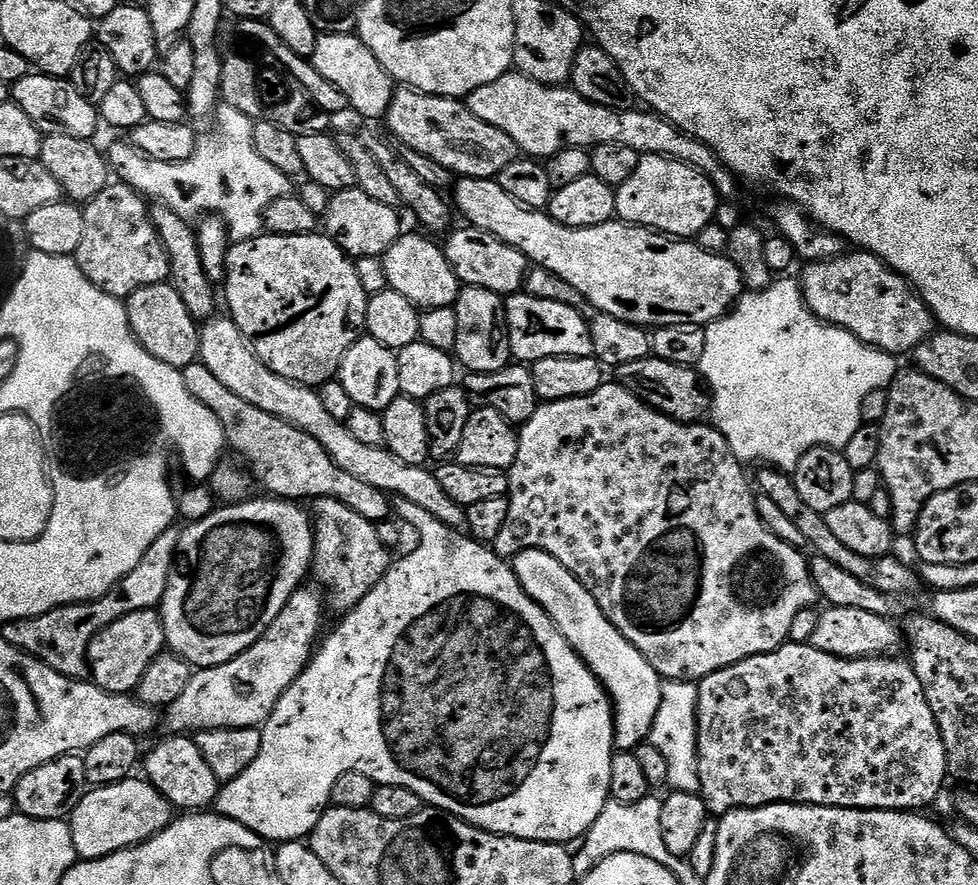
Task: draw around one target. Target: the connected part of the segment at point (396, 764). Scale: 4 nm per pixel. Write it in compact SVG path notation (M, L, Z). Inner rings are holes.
M397 499L394 504L394 512L397 517L401 516L399 519L405 525L408 523L414 531L420 532L420 545L409 556L404 556L401 560L399 557L388 569L386 575L380 579L378 586L374 586L374 590L370 590L370 594L366 594L366 598L362 598L362 602L358 602L358 606L354 606L352 611L341 619L344 621L337 626L336 632L330 633L329 636L327 633L323 637L322 643L315 649L312 659L304 667L303 674L288 687L286 694L282 694L278 706L274 706L270 718L262 725L262 746L258 750L258 758L254 758L254 762L250 762L250 766L246 766L246 770L242 770L242 774L238 774L238 778L227 781L221 787L220 792L216 795L215 811L219 815L246 826L251 832L258 834L266 841L300 842L311 836L314 826L318 826L318 818L321 812L331 801L334 782L338 782L338 778L342 778L342 774L357 772L358 774L366 774L366 778L373 780L377 786L381 784L406 786L406 790L414 790L414 794L418 794L418 798L425 805L440 808L443 812L448 812L451 816L457 816L460 820L465 820L467 824L473 824L475 828L481 828L487 832L496 832L500 836L513 836L523 840L537 840L538 842L550 842L551 844L565 846L571 845L571 840L573 842L579 841L590 830L590 826L594 826L598 814L602 814L602 810L608 805L610 799L608 795L610 790L610 762L616 748L616 717L612 715L612 699L608 697L608 691L600 685L600 680L589 670L586 662L582 662L582 658L572 649L570 642L566 642L566 638L562 638L558 626L554 626L554 622L548 617L546 610L542 610L542 606L538 606L538 602L534 602L534 598L530 598L530 594L526 594L526 590L513 574L512 565L507 559L497 556L491 547L485 546L481 541L473 540L471 535L438 522L438 518L434 518L434 514L426 514L426 510L422 510L422 506L414 506L414 502Z

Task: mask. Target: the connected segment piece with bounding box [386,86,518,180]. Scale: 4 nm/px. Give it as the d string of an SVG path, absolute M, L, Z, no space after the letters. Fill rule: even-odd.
M407 86L401 87L392 100L386 125L404 143L405 149L413 148L426 158L434 158L457 177L473 176L476 180L499 177L510 162L518 158L518 149L510 134L502 134L498 126L482 122L482 118L468 109L467 103L451 96L431 96Z

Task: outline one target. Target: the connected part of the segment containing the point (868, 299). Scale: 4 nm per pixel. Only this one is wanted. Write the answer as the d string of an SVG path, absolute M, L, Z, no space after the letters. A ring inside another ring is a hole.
M852 250L833 260L808 262L803 267L802 291L808 309L825 324L846 329L871 348L912 354L937 327L936 317L919 292L871 252Z

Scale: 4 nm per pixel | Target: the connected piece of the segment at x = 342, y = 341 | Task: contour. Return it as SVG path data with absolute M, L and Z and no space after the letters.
M261 234L249 240L237 240L228 249L226 266L224 267L224 283L222 285L222 300L228 303L227 315L236 323L238 330L252 345L256 351L256 357L274 374L278 374L287 380L293 380L295 384L306 384L309 386L319 386L325 384L327 380L333 379L339 373L340 359L350 350L350 346L355 340L360 339L366 329L366 310L368 309L369 294L362 290L362 282L358 282L358 270L351 256L347 256L344 251L334 243L330 237L323 234L313 234L310 236L273 236L271 234Z

